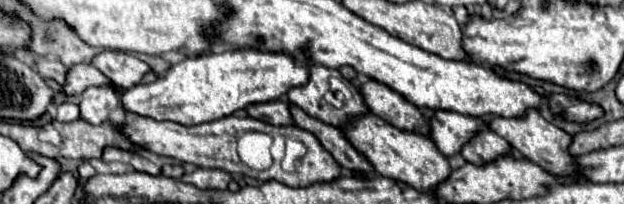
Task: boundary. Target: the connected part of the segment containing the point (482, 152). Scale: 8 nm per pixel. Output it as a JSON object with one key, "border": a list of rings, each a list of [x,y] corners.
{"border":[[[490,129],[478,131],[464,147],[462,147],[462,157],[470,163],[486,163],[490,159],[496,159],[502,153],[510,153],[510,145],[506,139],[502,139],[500,135],[496,135]]]}

